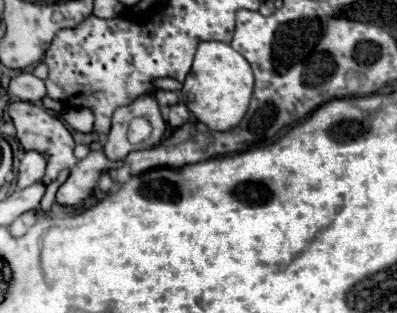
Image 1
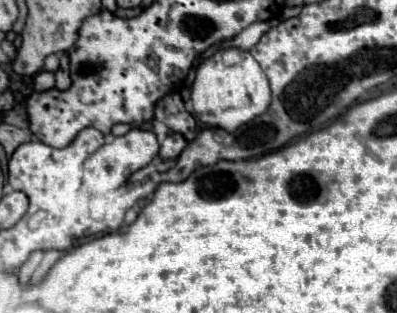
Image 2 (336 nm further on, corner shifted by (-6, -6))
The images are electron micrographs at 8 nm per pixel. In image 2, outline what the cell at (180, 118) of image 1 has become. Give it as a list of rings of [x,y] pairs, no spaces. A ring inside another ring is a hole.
[[[170,133],[170,135],[162,141],[158,157],[160,157],[160,159],[176,159],[176,157],[182,153],[184,147],[186,147],[186,139],[184,139],[180,133]]]

